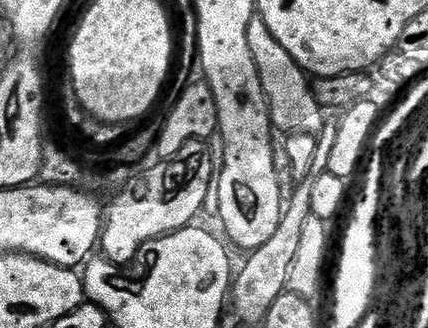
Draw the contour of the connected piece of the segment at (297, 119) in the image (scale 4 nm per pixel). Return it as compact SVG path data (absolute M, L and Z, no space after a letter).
M258 17L249 25L249 53L259 70L261 85L267 94L267 105L271 108L271 122L288 133L307 133L315 135L320 132L325 122L324 108L315 99L315 93L308 76L295 58L283 48L269 33L269 25Z

